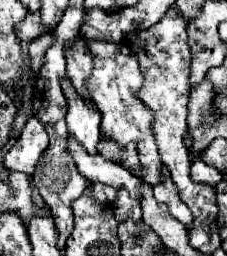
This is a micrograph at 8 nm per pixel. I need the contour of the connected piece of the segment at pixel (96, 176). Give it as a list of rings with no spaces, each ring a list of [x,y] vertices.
[[[68,135],[68,153],[74,157],[80,175],[84,175],[86,179],[110,185],[114,189],[126,187],[134,199],[140,199],[140,179],[136,179],[116,163],[106,163],[106,159],[102,159],[100,155],[88,155],[86,149],[72,135]]]

